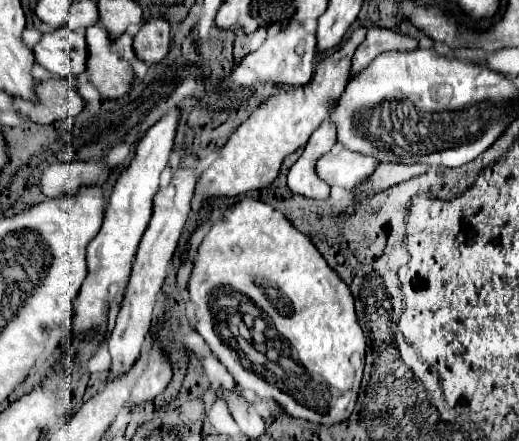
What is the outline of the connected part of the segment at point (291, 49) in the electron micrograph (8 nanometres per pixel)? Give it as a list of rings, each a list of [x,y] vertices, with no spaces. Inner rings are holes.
[[[293,21],[289,23],[287,29],[281,29],[279,25],[275,25],[267,41],[255,51],[255,55],[243,57],[241,65],[255,69],[259,81],[271,81],[273,85],[295,87],[295,85],[309,83],[313,75],[313,59],[315,59],[315,37],[305,33],[301,23]]]

